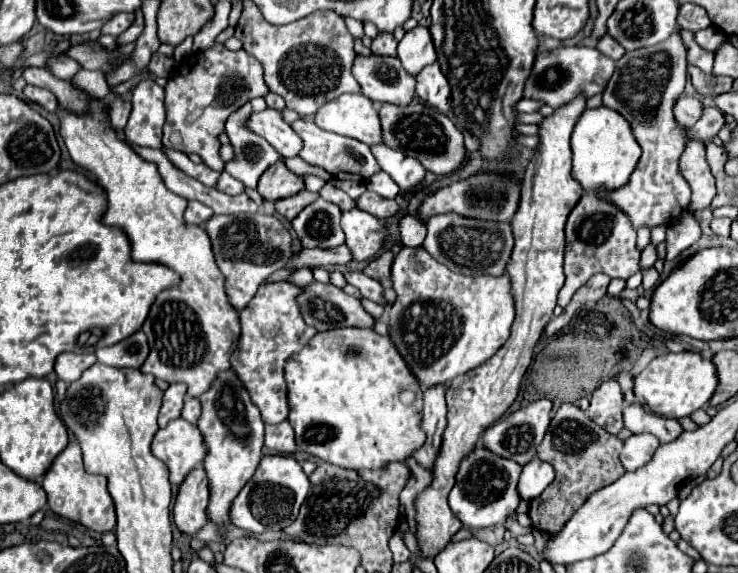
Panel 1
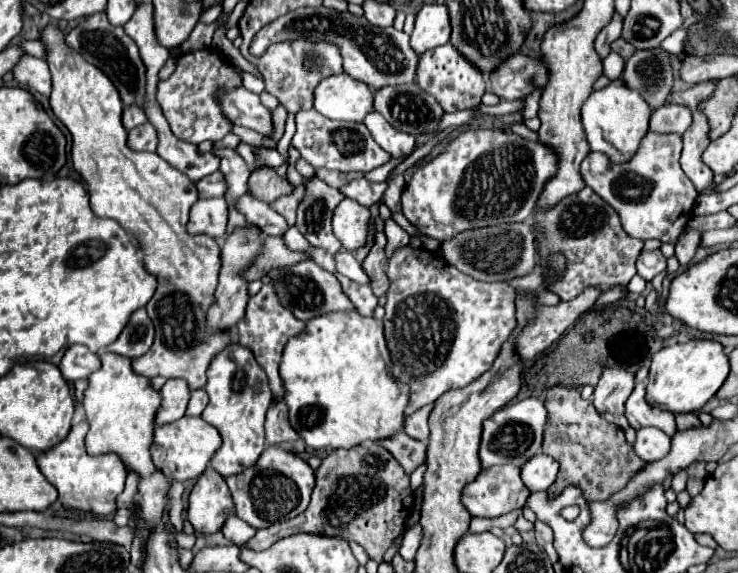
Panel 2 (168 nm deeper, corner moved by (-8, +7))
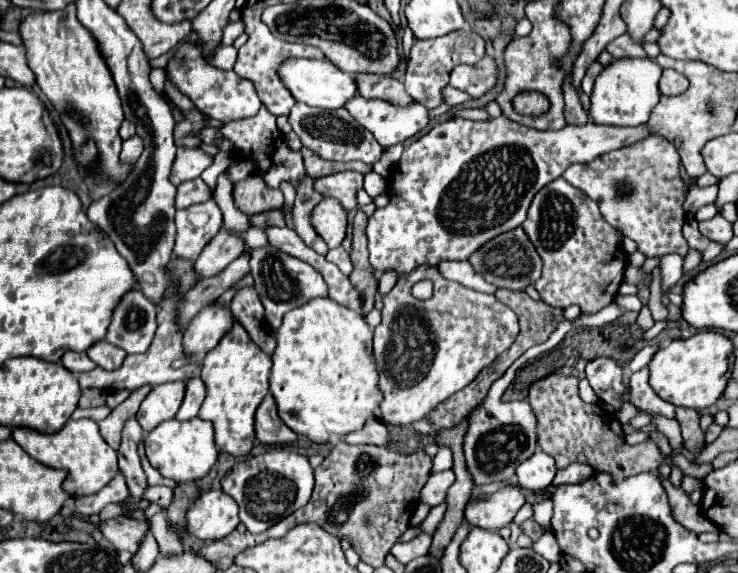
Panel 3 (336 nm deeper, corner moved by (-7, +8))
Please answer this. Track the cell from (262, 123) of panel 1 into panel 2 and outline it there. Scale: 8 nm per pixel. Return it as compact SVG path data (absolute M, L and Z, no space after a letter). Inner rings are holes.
M244 87L238 89L218 89L216 101L226 119L234 125L242 125L254 129L262 135L272 133L272 117L270 111L260 103L260 97Z

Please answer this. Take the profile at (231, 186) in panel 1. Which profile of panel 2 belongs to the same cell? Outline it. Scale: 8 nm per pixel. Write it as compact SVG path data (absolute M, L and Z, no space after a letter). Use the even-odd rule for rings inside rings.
M220 171L212 173L210 177L204 177L202 181L196 183L196 189L198 189L198 197L224 197L226 193L226 183L224 183L224 177Z

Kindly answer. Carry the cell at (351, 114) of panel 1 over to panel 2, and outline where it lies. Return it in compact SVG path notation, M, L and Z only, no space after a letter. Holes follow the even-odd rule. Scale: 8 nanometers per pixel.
M340 73L318 83L318 89L314 89L314 109L330 119L362 123L364 115L374 111L372 97L366 83Z

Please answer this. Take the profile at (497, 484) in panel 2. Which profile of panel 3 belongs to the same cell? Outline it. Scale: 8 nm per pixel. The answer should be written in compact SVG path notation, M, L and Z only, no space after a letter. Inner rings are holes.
M511 484L505 490L497 490L495 494L481 494L471 498L465 508L465 520L471 526L479 526L483 530L499 530L513 520L525 502L527 500L521 488Z

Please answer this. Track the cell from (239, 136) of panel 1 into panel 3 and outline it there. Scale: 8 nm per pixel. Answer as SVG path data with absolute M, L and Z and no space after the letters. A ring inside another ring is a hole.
M217 46L215 52L209 56L209 64L217 66L217 68L223 68L223 70L233 70L233 64L235 64L235 58L237 58L237 50L233 46Z

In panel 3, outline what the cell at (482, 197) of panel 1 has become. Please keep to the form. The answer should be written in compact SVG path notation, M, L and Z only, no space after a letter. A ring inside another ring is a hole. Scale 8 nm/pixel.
M505 116L491 118L487 122L453 118L437 124L429 134L403 150L403 156L391 174L391 204L387 208L377 208L369 218L369 262L377 272L395 268L403 274L421 264L437 266L441 260L467 260L467 256L485 244L485 240L521 226L527 218L533 196L549 182L557 180L573 162L589 162L601 154L631 146L649 136L653 136L653 130L647 124L635 128L613 128L589 122L585 126L565 126L561 130L547 132L527 128Z

